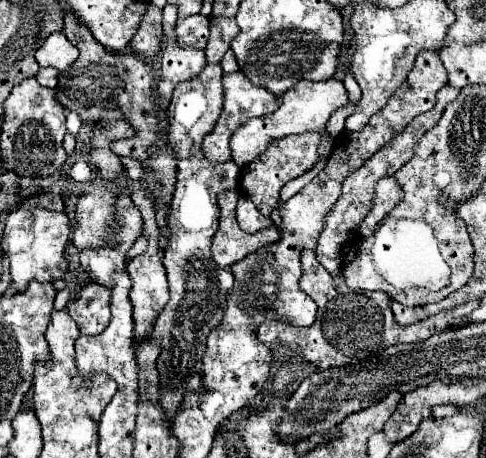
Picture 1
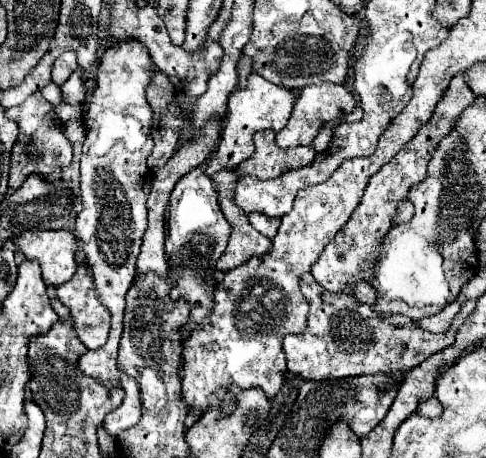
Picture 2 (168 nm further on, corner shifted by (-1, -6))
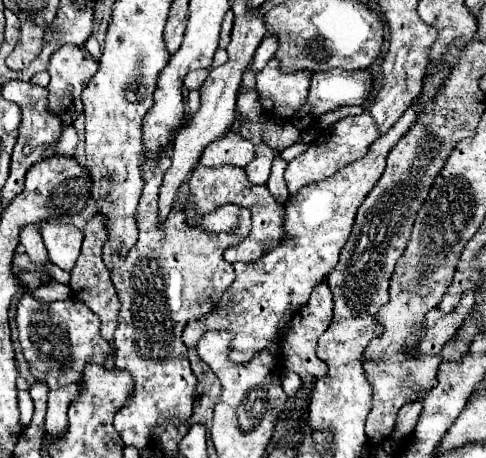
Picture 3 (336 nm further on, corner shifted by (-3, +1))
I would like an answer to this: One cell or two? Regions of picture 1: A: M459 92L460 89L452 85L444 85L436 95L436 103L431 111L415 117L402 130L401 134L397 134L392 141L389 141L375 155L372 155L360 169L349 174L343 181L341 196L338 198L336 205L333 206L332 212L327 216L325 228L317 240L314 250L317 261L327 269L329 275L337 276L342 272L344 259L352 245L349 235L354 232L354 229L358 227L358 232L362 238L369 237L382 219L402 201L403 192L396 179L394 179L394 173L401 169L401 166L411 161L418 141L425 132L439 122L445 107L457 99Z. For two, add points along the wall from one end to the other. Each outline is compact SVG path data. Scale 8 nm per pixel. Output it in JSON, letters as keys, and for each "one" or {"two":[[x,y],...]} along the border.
{"A":{"two":[[393,176],[384,176],[375,185],[372,208],[359,226]]}}

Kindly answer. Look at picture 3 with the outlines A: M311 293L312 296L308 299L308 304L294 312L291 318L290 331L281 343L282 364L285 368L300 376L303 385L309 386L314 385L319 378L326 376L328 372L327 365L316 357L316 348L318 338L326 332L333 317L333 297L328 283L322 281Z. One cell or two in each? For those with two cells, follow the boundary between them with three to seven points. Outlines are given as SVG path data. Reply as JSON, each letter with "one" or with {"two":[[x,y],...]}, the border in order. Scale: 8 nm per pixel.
{"A":"one"}

